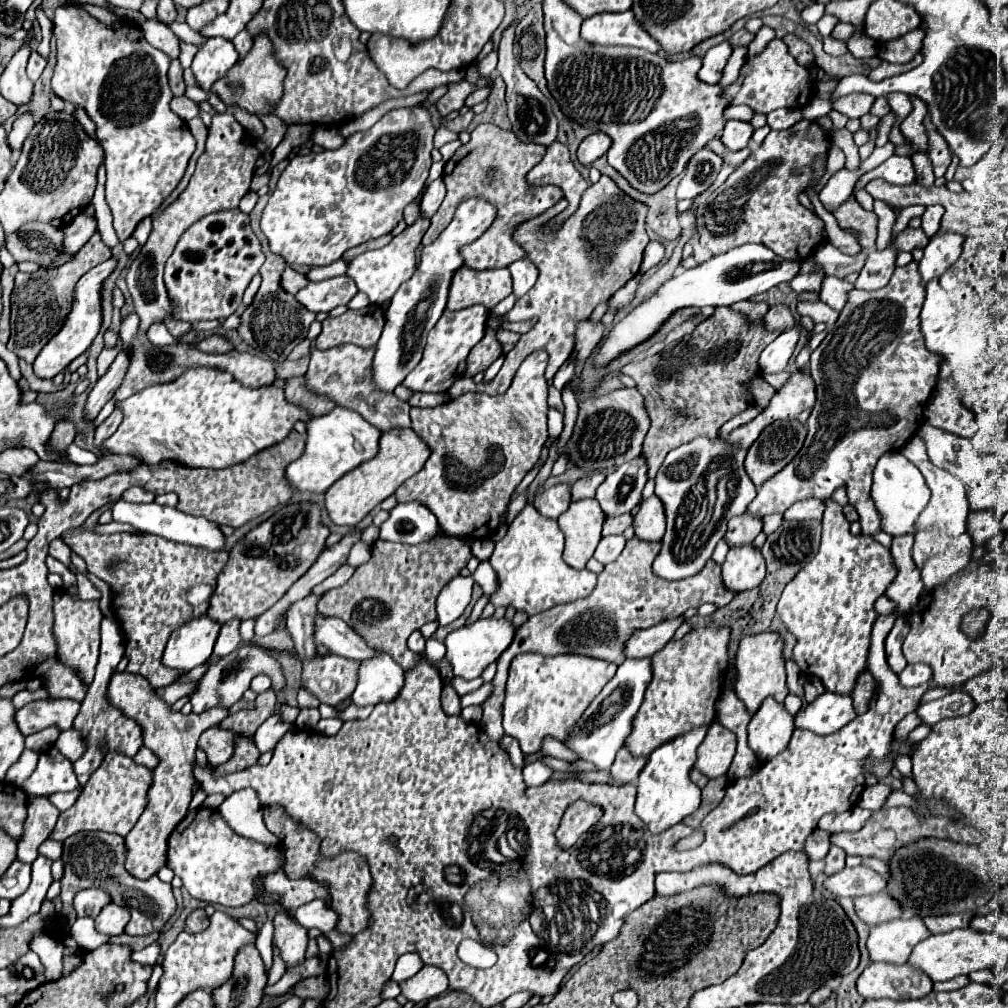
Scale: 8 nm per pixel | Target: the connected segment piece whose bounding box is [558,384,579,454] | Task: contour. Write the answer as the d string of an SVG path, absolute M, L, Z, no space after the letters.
M568 384L562 392L562 400L563 404L565 405L565 411L564 427L562 433L559 436L558 442L559 454L563 453L564 446L573 433L575 421L578 415L578 400L576 399L575 393L573 391L573 386L571 384Z

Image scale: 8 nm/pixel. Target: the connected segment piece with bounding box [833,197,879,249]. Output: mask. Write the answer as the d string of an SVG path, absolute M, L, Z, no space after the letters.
M849 197L839 207L833 209L833 215L835 215L841 229L861 231L861 239L859 239L861 247L867 247L867 249L875 247L877 223L879 223L879 217L875 215L875 211L863 209L855 197Z

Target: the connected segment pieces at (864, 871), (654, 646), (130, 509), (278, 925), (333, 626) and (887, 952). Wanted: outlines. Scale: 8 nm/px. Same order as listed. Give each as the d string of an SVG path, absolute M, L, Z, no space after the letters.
M845 867L843 871L825 879L825 889L837 897L863 897L883 891L887 881L869 867Z
M683 617L663 621L651 629L635 629L629 639L623 643L623 653L627 659L645 659L655 655L665 647L667 641L671 641L677 627L683 623Z
M123 499L119 503L115 503L111 507L113 511L113 521L119 523L129 523L139 531L147 531L153 535L159 535L163 539L175 541L175 543L185 543L185 545L193 545L193 547L203 547L209 551L223 551L227 537L221 533L219 525L213 521L207 521L203 517L191 517L187 513L181 513L175 507L163 507L157 503L149 503L149 505L133 505L133 503L125 503Z
M277 913L273 919L273 945L279 949L285 967L291 969L305 961L307 951L307 929L301 927L295 919Z
M317 613L313 639L315 639L315 645L333 649L333 655L339 655L345 659L361 661L375 653L375 649L367 647L367 643L363 643L363 637L355 635L351 627L339 617L325 617Z
M893 919L883 925L871 927L867 939L867 951L871 961L885 961L893 965L903 965L911 949L927 939L931 933L921 919Z

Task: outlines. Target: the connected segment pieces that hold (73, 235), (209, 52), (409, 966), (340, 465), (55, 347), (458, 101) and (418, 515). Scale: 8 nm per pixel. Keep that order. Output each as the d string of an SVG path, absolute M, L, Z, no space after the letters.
M81 211L67 227L65 227L65 247L71 253L77 253L87 239L97 231L97 219L85 211Z
M223 37L207 39L203 47L199 47L193 59L193 75L203 91L211 91L213 83L229 73L229 69L237 63L237 51L231 41Z
M405 953L405 955L401 955L401 957L397 959L395 971L393 971L393 979L395 979L397 983L401 983L401 981L413 977L421 967L423 967L423 961L419 959L419 955L415 955L415 953Z
M335 407L331 413L307 421L305 451L299 459L287 465L285 477L299 493L325 493L345 473L377 455L379 437L381 431L367 423L359 413L345 407Z
M109 259L97 267L93 267L91 271L87 271L75 285L75 291L73 291L73 305L71 305L71 311L63 323L63 327L59 329L59 333L47 343L47 347L41 349L41 353L37 355L35 363L33 363L33 371L37 377L41 379L53 379L57 373L61 373L75 357L79 357L81 353L87 351L87 347L91 345L91 341L95 339L97 331L99 331L99 325L101 325L101 299L99 299L99 289L101 289L101 283L103 279L113 271L115 267L115 261Z
M488 76L481 77L476 84L469 84L465 81L447 84L448 91L436 103L439 113L441 113L443 117L447 117L451 111L461 109L463 105L465 105L465 99L467 99L469 93L484 87L487 83L491 83L491 81L493 81L493 79Z
M397 503L389 511L389 519L381 525L381 539L419 545L439 537L437 517L421 503Z

